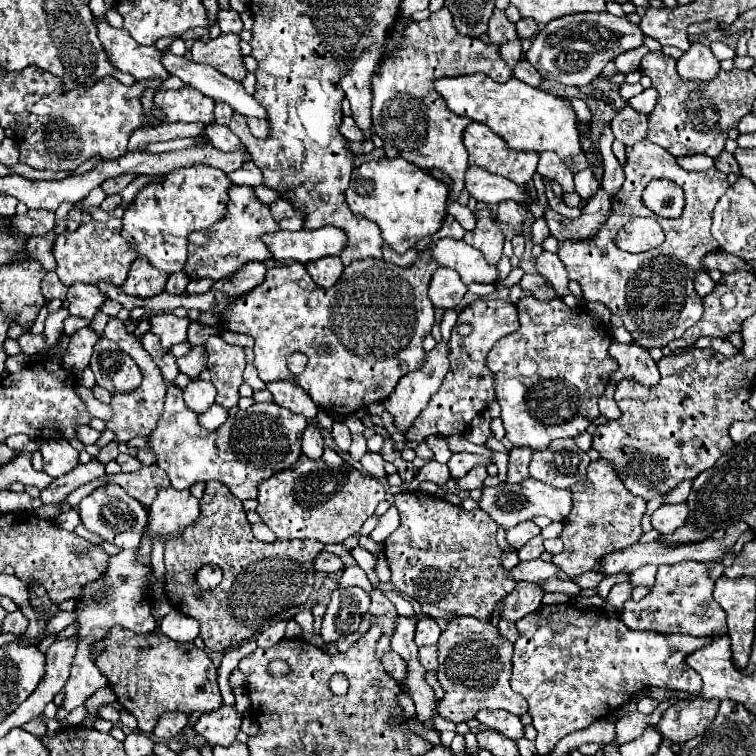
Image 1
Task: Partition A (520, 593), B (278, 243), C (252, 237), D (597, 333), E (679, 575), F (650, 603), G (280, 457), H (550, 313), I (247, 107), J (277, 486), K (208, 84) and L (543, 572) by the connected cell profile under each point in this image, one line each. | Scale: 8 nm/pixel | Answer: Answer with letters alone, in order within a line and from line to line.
A
B
C
D H
E F
G
I K
J
L

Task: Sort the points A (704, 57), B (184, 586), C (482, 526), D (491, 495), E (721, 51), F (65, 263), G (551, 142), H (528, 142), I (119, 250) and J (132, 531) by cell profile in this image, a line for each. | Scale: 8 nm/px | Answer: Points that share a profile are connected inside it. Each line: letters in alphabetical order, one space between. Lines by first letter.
A
B
C
D
E
F I
G H
J

